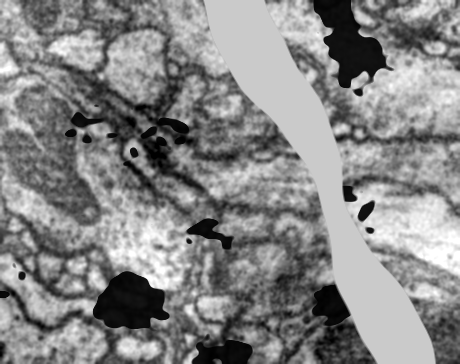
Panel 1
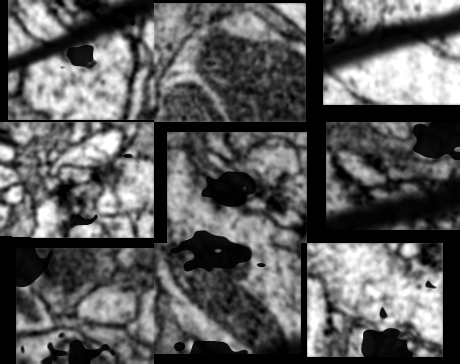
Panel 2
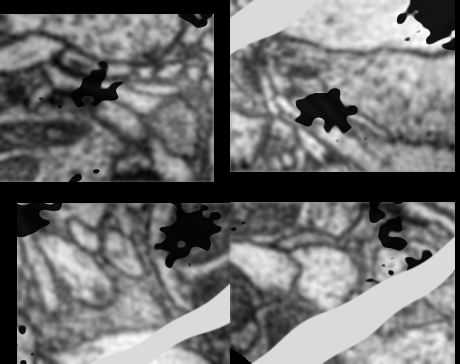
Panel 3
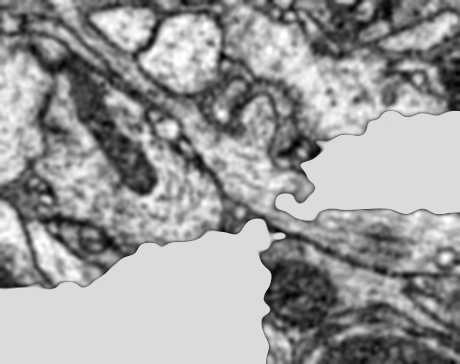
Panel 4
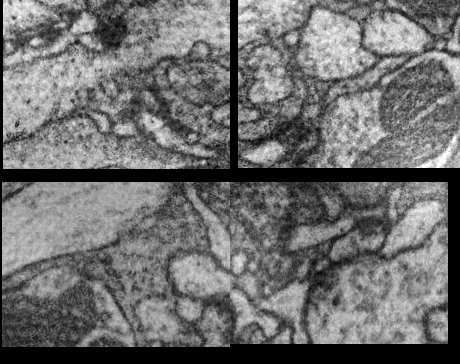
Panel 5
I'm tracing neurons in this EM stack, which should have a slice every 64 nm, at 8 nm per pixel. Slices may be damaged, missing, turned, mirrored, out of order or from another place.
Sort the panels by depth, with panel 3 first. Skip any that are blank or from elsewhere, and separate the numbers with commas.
3, 5, 2, 1, 4

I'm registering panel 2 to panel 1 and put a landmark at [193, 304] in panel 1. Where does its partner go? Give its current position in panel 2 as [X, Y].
[59, 155]

